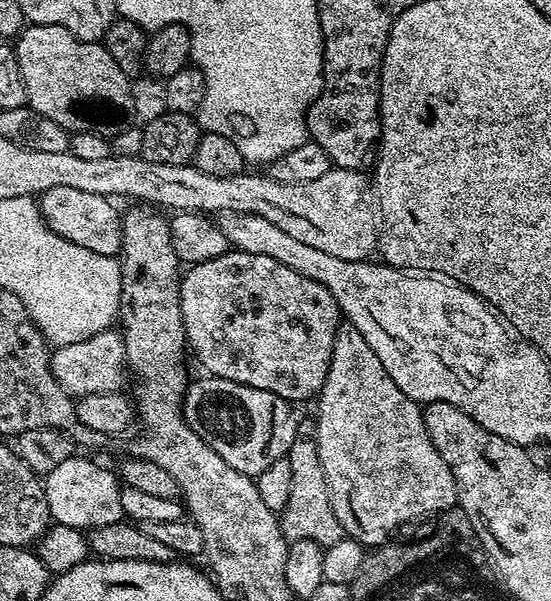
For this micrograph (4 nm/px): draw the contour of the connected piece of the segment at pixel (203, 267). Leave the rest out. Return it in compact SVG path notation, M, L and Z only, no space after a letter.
M230 249L222 257L191 264L181 274L180 308L187 346L196 350L209 376L266 389L289 401L319 396L342 316L334 297L318 281L294 273L274 257Z

